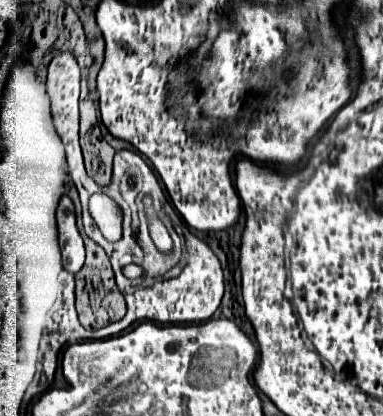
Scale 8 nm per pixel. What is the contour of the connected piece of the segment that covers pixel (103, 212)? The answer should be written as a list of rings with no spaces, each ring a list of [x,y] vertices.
[[[96,194],[90,198],[90,214],[98,224],[100,232],[108,240],[118,240],[120,234],[120,208],[104,194]]]

